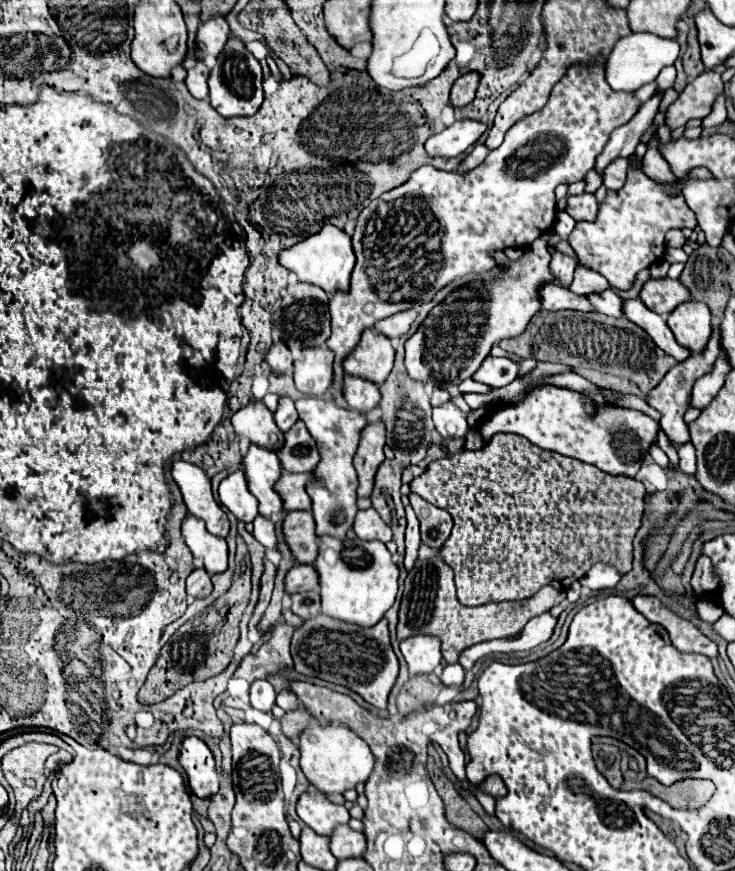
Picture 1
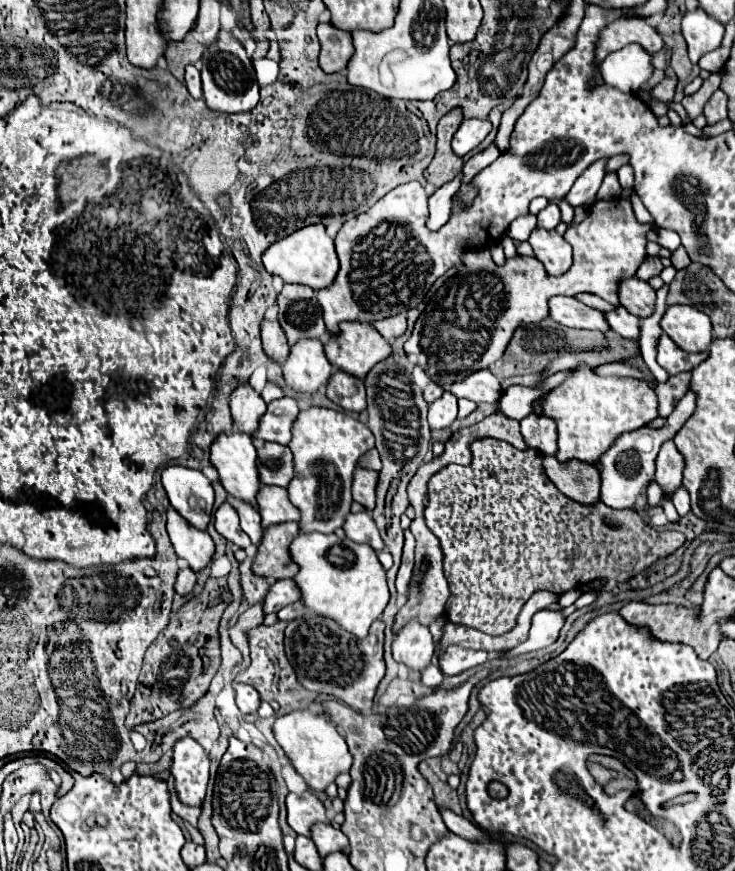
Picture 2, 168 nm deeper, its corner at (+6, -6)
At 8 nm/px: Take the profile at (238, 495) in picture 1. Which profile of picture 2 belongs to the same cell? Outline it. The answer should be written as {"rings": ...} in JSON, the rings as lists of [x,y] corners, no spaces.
{"rings":[[[224,502],[218,510],[216,510],[216,530],[228,540],[228,542],[234,542],[236,546],[240,548],[248,548],[250,546],[250,538],[248,534],[240,528],[240,518],[238,518],[238,512],[234,510],[232,504]]]}

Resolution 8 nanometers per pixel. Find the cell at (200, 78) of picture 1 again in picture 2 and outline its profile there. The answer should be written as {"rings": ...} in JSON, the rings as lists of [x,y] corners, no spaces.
{"rings":[[[186,66],[186,78],[184,84],[190,92],[192,98],[202,98],[202,88],[200,88],[200,70],[196,66]]]}

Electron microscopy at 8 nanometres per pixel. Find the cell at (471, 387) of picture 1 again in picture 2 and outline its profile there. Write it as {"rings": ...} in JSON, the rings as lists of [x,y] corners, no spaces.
{"rings":[[[444,392],[436,402],[430,404],[428,410],[430,430],[448,428],[456,420],[456,412],[458,412],[458,398],[452,392]]]}

